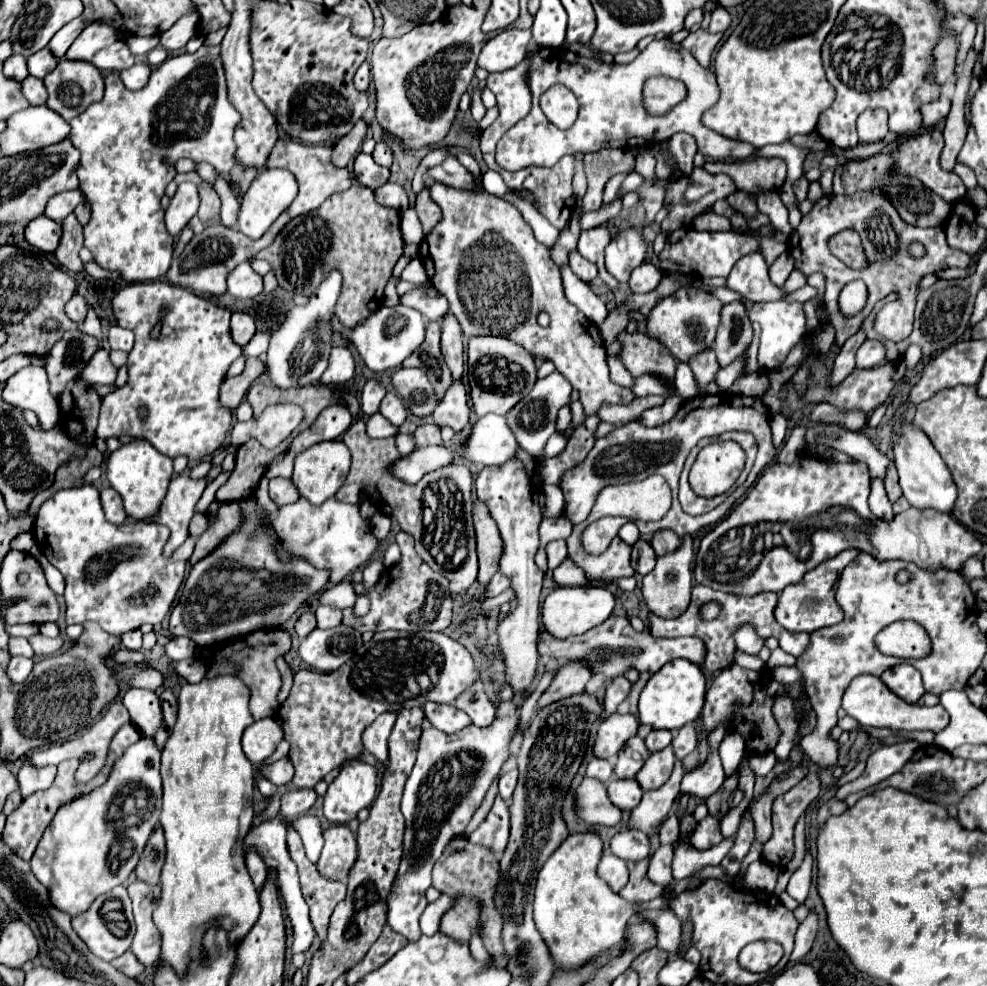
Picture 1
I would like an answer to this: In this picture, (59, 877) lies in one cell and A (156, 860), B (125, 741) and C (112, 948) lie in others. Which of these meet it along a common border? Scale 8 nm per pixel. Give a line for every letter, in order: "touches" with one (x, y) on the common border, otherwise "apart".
A: touches (142, 850)
B: touches (125, 752)
C: touches (89, 907)

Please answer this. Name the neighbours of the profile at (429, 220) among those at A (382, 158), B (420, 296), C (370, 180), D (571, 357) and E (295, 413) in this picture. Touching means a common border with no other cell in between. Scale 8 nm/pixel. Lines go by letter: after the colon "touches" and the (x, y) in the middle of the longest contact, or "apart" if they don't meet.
A: apart
B: apart
C: apart
D: touches (438, 207)
E: apart

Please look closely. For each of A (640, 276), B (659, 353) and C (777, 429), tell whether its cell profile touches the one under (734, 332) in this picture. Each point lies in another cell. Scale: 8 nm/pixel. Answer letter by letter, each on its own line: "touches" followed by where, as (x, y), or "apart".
A: apart
B: apart
C: apart

